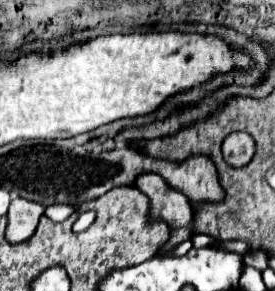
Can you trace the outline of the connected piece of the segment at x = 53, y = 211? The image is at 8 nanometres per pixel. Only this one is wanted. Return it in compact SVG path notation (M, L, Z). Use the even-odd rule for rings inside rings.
M52 204L46 208L46 216L54 222L62 222L76 210L78 210L78 206L72 206L72 204Z

